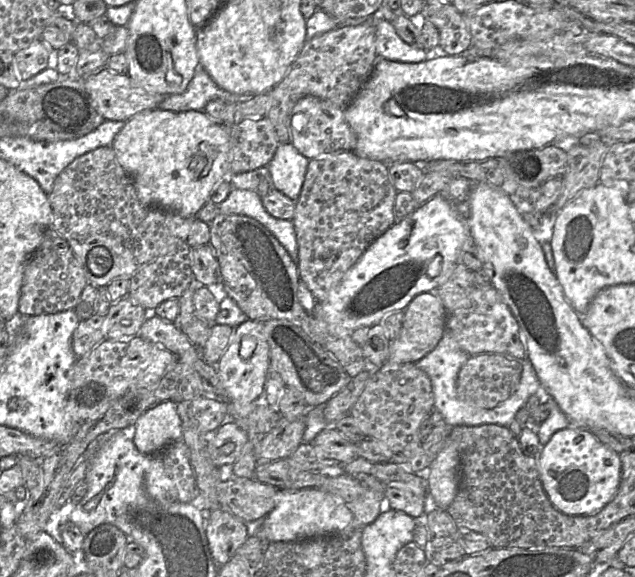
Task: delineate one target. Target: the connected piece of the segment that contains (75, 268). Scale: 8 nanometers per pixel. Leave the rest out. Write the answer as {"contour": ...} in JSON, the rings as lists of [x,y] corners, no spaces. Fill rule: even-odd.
{"contour":[[[50,227],[25,265],[18,313],[37,316],[74,309],[88,283],[85,271],[67,241]]]}

